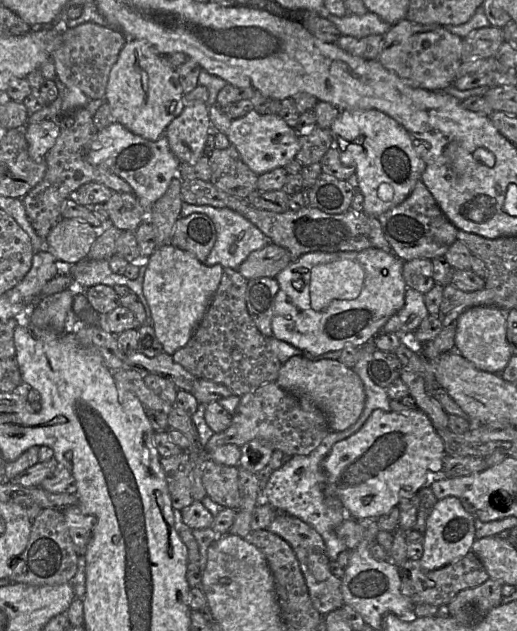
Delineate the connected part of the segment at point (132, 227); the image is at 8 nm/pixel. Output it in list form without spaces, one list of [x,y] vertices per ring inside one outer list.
[[[113,192],[104,206],[108,212],[107,222],[121,231],[134,233],[147,220],[147,210],[141,207],[133,193]]]

